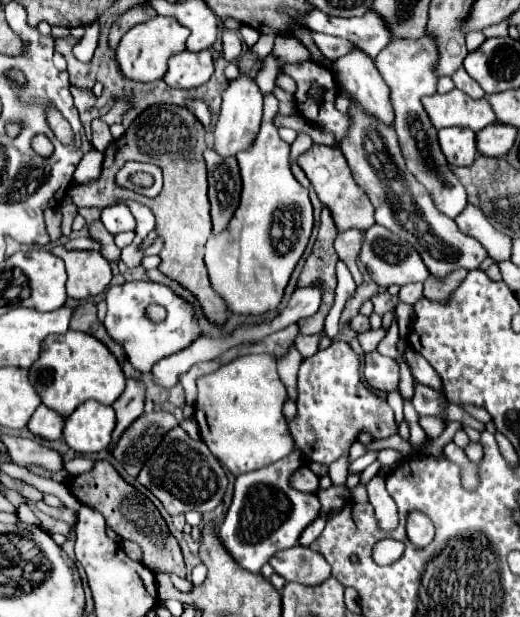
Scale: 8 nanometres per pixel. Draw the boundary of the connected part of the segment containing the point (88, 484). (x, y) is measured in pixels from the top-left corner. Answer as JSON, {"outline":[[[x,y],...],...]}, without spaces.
{"outline":[[[97,460],[93,470],[71,478],[69,482],[69,490],[75,494],[75,498],[81,504],[91,506],[93,510],[101,512],[109,524],[109,528],[123,540],[133,540],[135,544],[141,546],[143,550],[143,558],[141,562],[147,568],[153,568],[155,574],[165,572],[165,574],[177,574],[181,578],[185,578],[185,562],[183,562],[183,554],[181,548],[175,540],[175,536],[169,532],[163,516],[159,514],[159,510],[153,506],[153,502],[143,496],[141,492],[137,492],[133,486],[129,486],[117,472],[115,468],[107,462],[107,460]]]}

